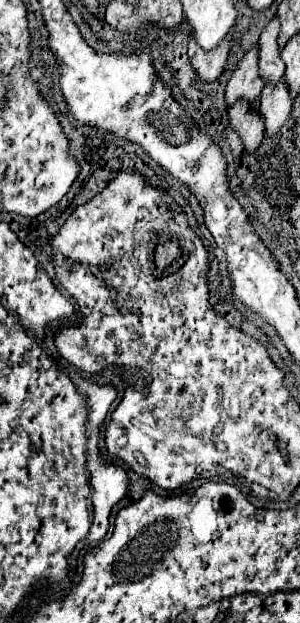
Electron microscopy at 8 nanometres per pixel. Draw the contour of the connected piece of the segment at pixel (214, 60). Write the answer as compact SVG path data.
M231 34L213 50L213 52L203 52L195 40L189 38L189 60L193 70L197 72L197 78L203 82L215 82L225 68L227 62L227 52L229 52L229 42L231 42Z

